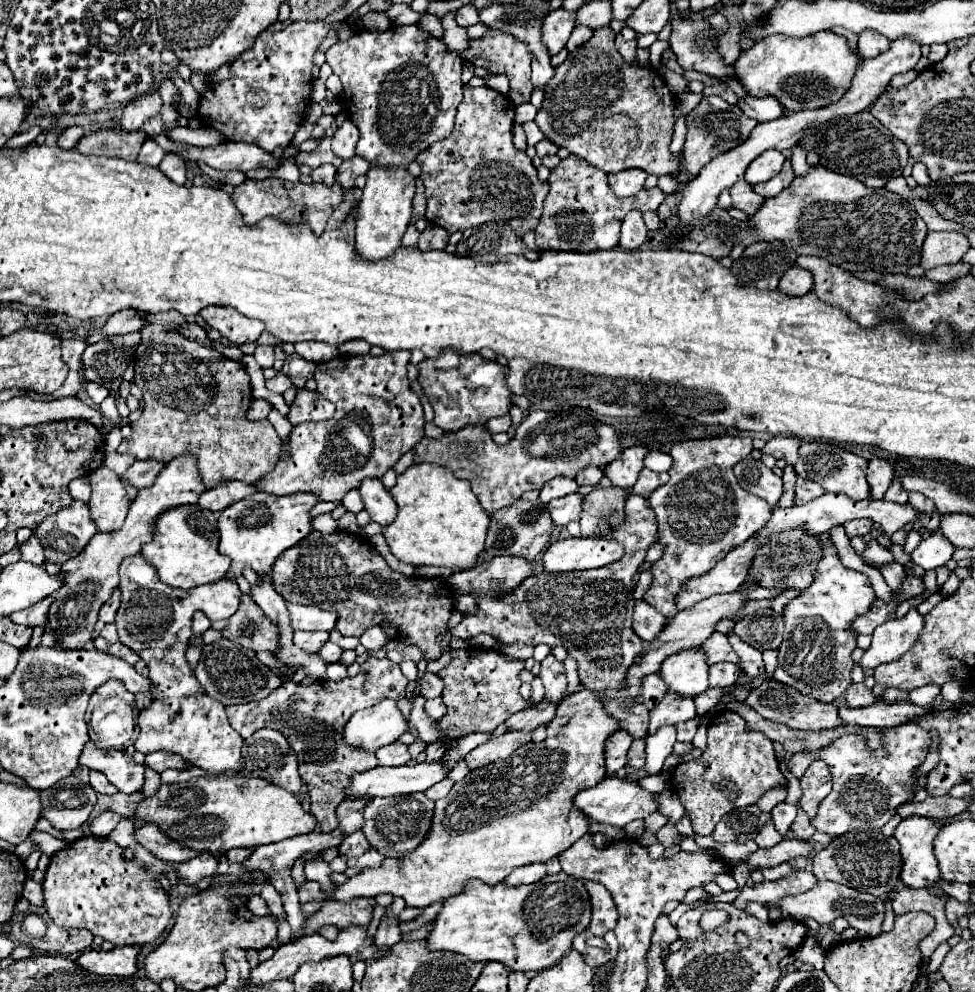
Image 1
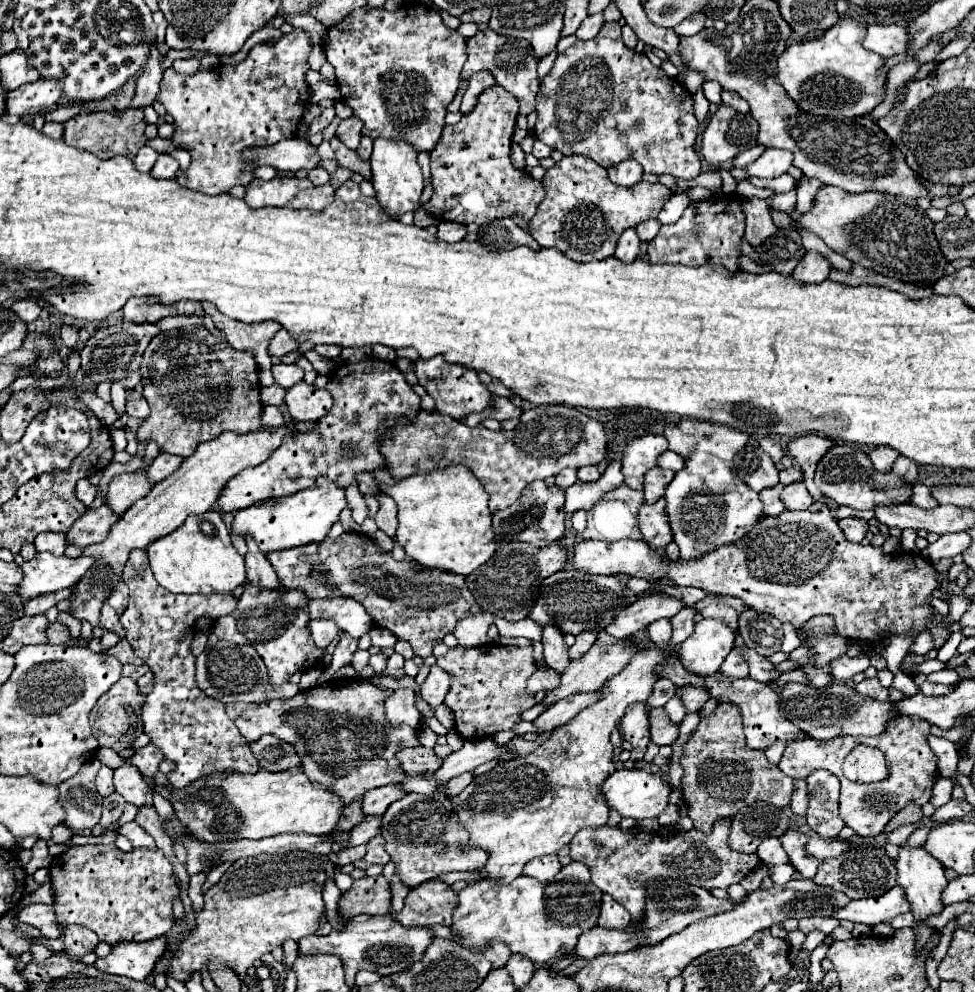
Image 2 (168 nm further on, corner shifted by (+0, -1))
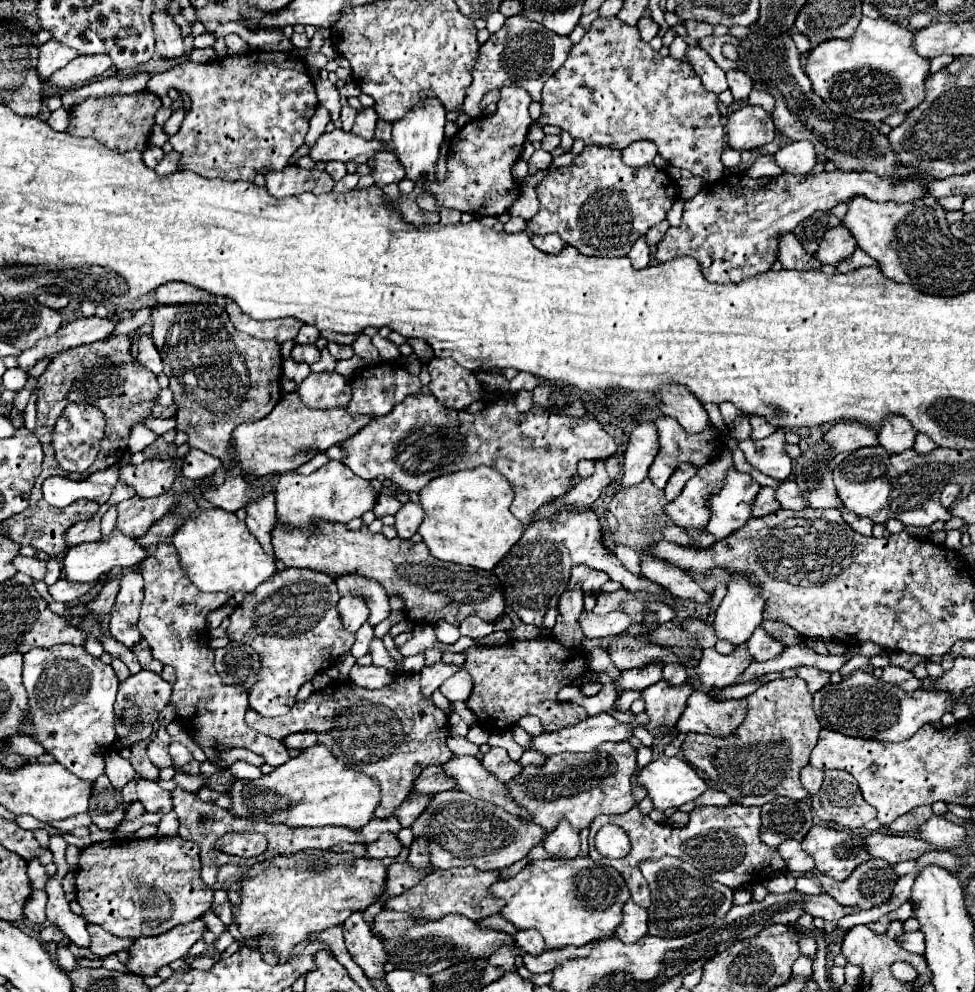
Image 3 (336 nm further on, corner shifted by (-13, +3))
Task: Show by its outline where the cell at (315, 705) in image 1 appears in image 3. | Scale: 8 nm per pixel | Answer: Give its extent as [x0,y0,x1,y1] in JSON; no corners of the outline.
[246,674,454,816]

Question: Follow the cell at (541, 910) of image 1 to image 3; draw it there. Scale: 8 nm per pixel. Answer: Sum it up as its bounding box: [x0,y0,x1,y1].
[490,856,630,948]

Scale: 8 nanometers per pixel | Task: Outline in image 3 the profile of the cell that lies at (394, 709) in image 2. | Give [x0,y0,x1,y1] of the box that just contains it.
[420,662,460,696]

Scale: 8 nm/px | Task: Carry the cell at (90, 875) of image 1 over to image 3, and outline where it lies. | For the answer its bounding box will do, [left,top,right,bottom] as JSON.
[76,834,214,940]

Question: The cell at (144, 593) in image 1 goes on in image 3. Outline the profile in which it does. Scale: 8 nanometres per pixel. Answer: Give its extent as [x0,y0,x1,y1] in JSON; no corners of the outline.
[138,544,288,766]

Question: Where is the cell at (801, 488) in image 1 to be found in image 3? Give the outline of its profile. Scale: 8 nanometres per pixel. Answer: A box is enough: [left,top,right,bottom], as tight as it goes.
[776,480,808,510]

